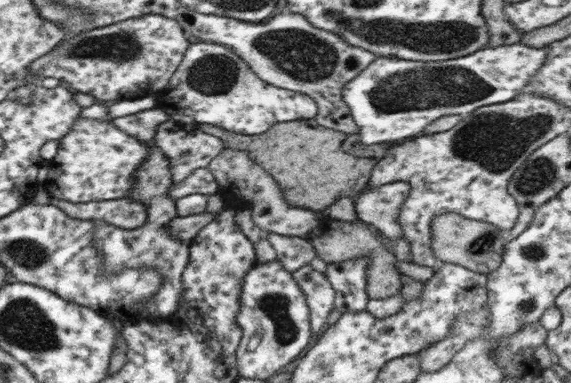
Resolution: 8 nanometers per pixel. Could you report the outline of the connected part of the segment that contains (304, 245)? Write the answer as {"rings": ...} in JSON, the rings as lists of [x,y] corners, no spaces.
{"rings":[[[263,233],[268,244],[274,249],[277,260],[284,270],[292,274],[316,257],[316,251],[303,237],[282,236],[276,233]]]}

